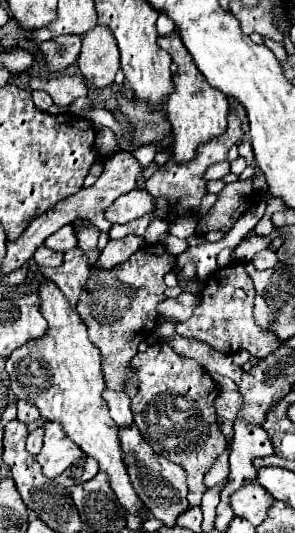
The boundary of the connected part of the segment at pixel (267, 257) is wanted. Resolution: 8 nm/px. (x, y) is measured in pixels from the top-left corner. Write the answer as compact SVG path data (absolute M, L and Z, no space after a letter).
M274 248L260 250L260 252L254 256L254 260L252 260L252 264L254 264L254 268L256 268L256 270L272 268L272 266L276 266L276 262L278 262L278 254L276 254L276 250L274 250Z

